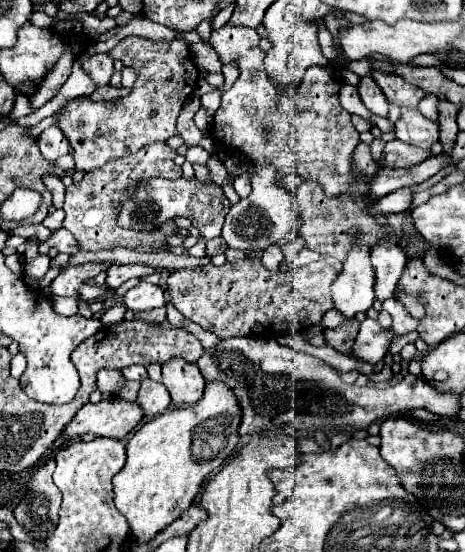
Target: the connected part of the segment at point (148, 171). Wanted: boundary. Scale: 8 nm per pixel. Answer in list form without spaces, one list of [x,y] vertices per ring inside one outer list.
[[[154,142],[146,148],[140,148],[138,152],[110,160],[102,168],[84,174],[82,182],[78,186],[66,188],[66,200],[64,200],[64,228],[72,232],[72,236],[78,240],[80,250],[96,252],[96,250],[110,250],[110,248],[142,248],[142,246],[164,246],[168,244],[168,238],[172,234],[178,234],[178,224],[172,220],[166,220],[160,228],[150,232],[134,232],[130,228],[122,228],[116,224],[120,206],[130,200],[144,180],[152,178],[180,178],[182,170],[174,164],[176,150],[172,150],[166,142]]]

